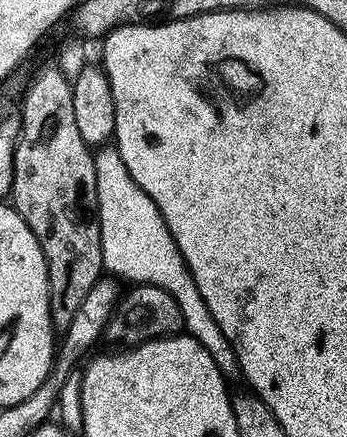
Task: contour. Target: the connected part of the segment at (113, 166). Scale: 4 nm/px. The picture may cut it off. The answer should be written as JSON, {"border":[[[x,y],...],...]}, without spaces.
{"border":[[[106,148],[102,152],[102,155],[99,153],[95,157],[94,167],[105,273],[123,283],[126,281],[126,284],[164,288],[164,292],[171,294],[176,304],[180,304],[185,333],[192,335],[205,348],[208,356],[216,360],[223,375],[230,376],[230,373],[238,370],[232,344],[228,344],[224,332],[220,332],[220,324],[212,320],[212,312],[208,312],[208,304],[204,304],[204,296],[200,296],[196,280],[192,280],[186,261],[176,248],[176,240],[172,240],[168,224],[164,224],[164,216],[160,216],[160,208],[156,208],[156,204],[136,185],[132,176],[128,176],[128,168],[124,168],[124,160],[120,160],[117,149]]]}

